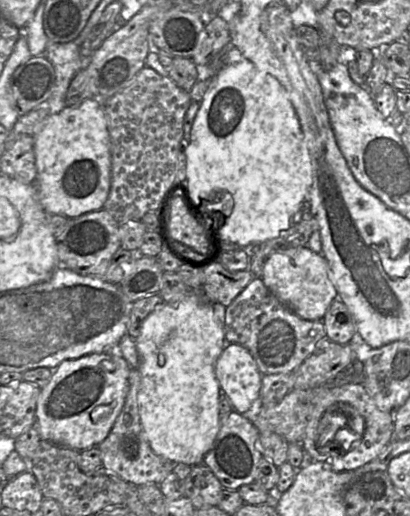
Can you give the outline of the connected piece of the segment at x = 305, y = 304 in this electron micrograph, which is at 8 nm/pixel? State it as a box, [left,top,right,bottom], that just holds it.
[261,247,339,321]

